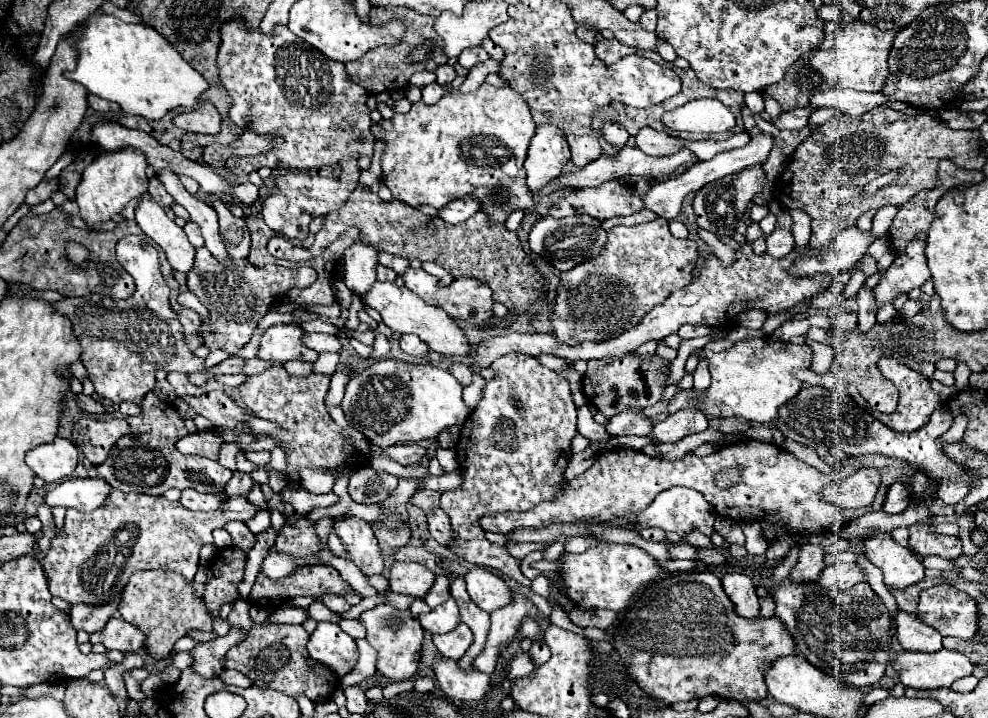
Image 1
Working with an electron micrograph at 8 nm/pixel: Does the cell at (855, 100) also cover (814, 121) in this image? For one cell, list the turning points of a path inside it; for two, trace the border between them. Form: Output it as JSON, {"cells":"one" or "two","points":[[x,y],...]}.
{"cells":"two","points":[[811,110],[821,108],[832,108],[837,109],[841,114]]}

